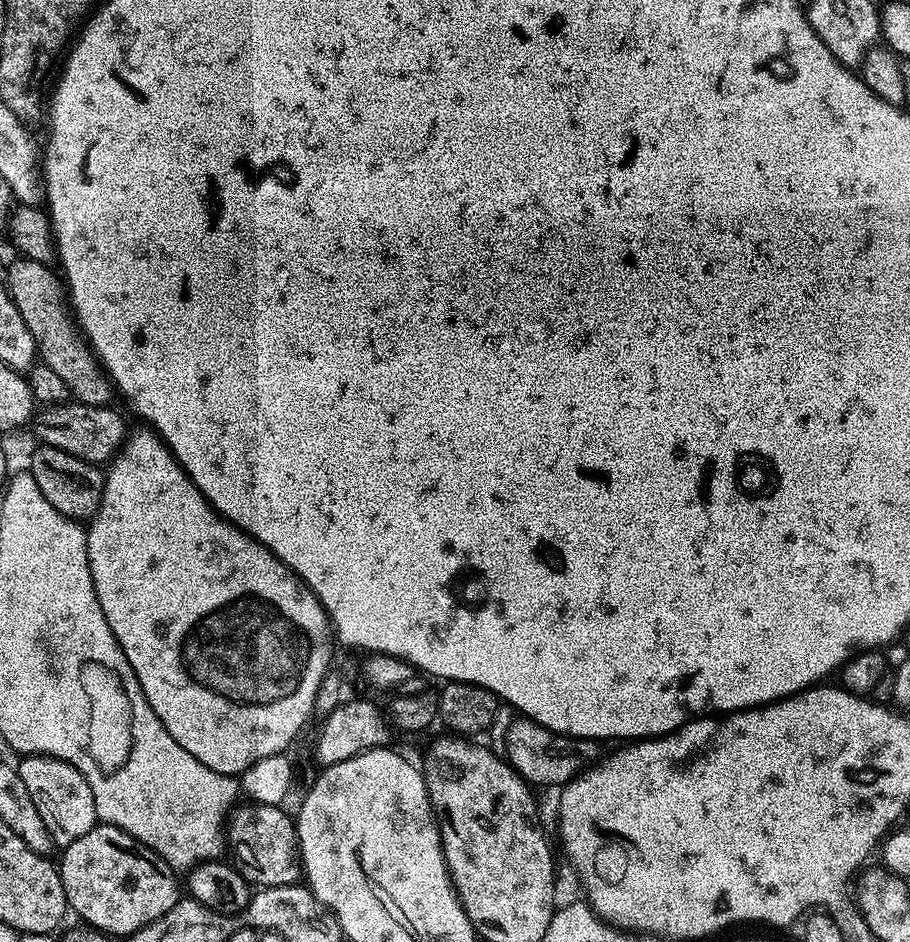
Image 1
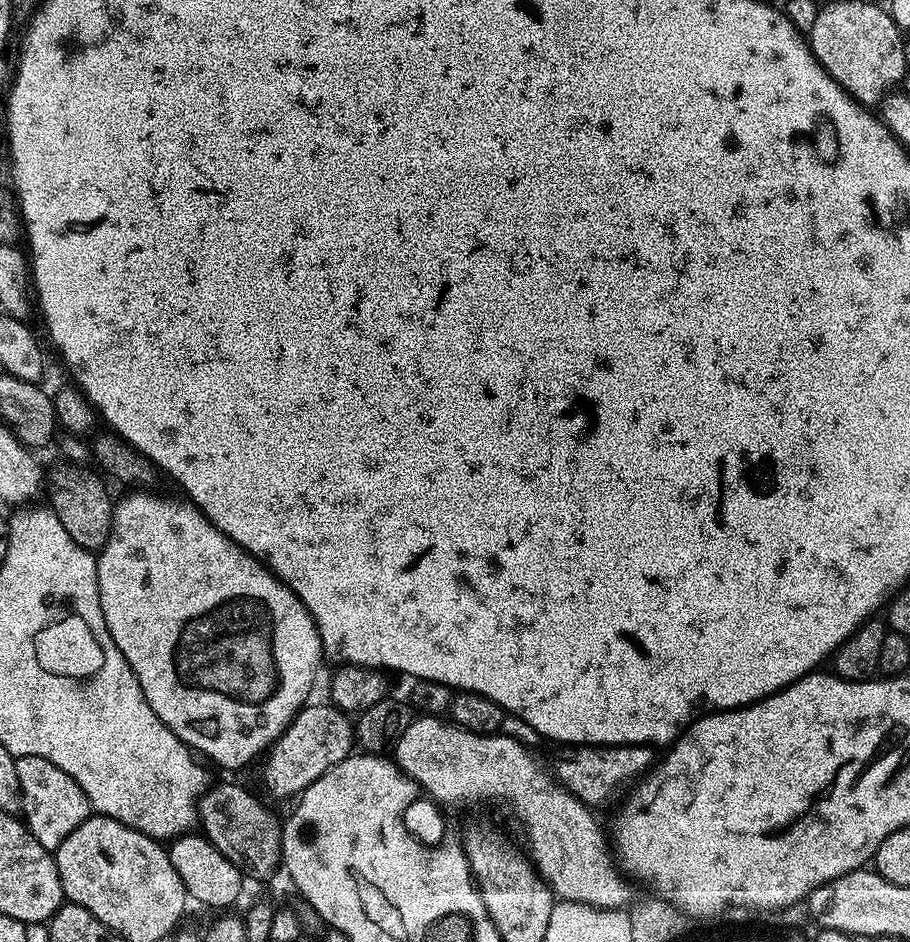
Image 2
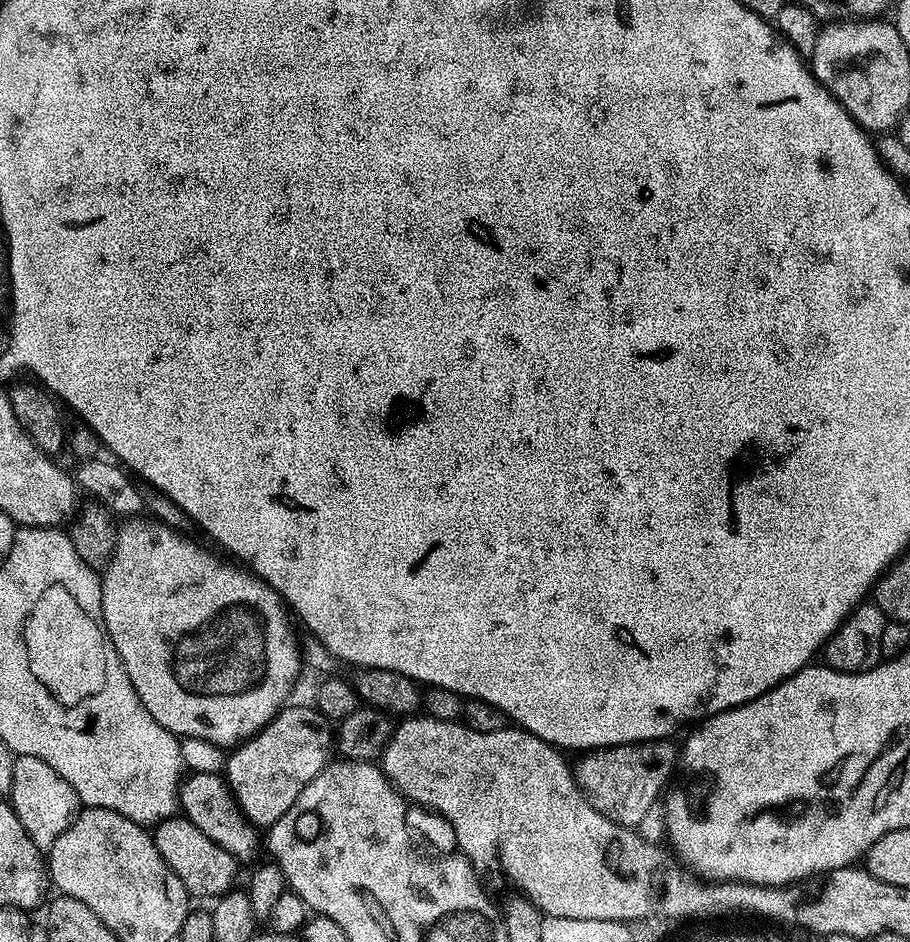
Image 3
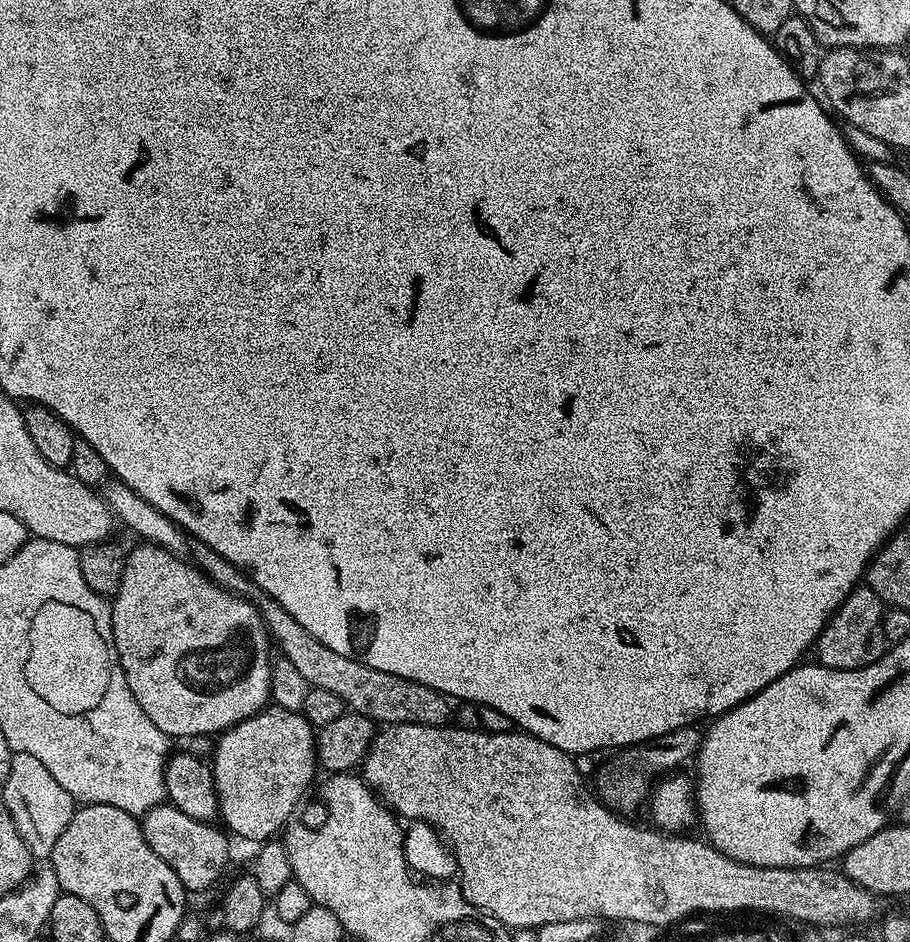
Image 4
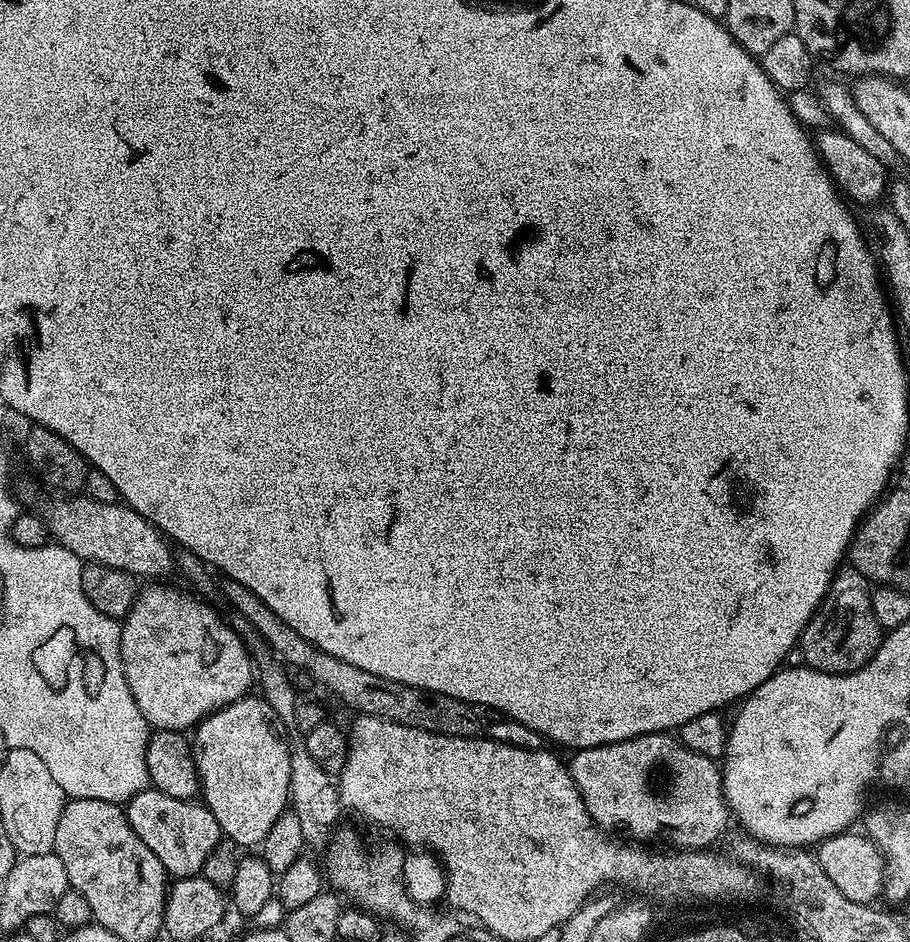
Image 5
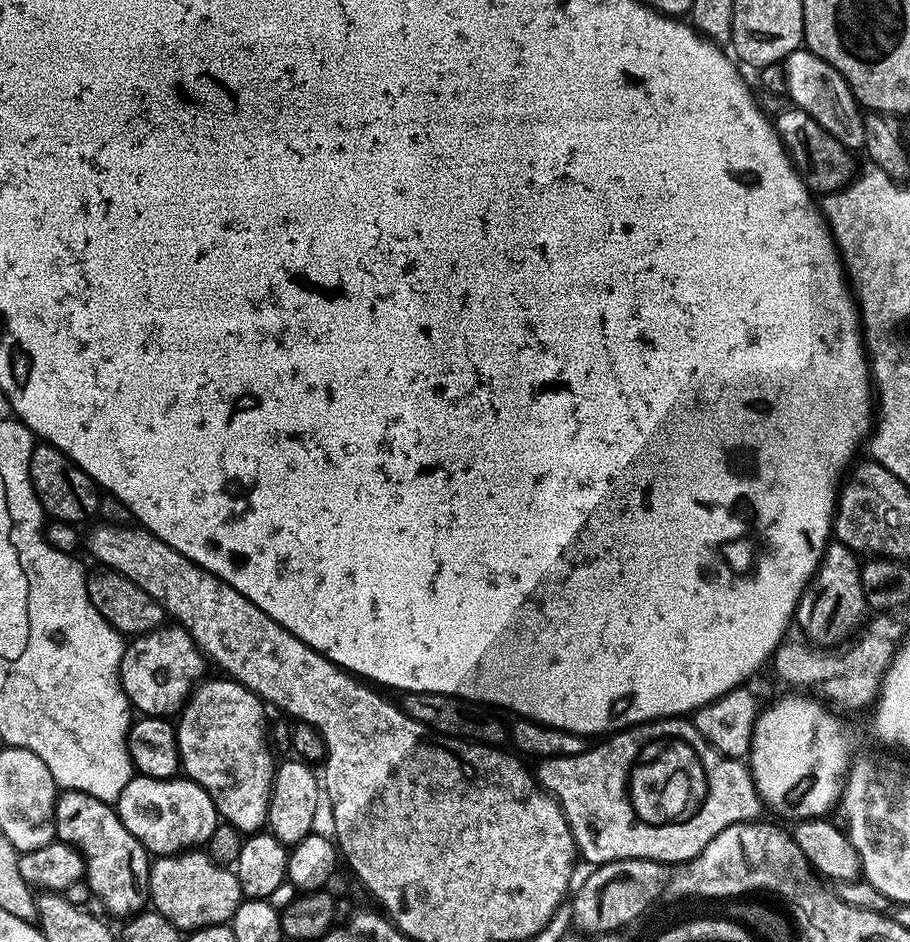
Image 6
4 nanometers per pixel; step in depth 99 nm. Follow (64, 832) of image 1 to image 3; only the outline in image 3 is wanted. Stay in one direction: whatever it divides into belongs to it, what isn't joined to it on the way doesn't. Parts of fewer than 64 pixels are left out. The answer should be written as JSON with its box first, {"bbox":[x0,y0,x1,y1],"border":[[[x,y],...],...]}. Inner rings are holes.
{"bbox":[10,756,81,850],"border":[[[16,756],[14,759],[14,782],[10,793],[10,803],[18,814],[18,822],[30,834],[30,842],[42,850],[50,849],[54,842],[72,824],[81,807],[80,800],[76,797],[74,786],[54,770],[42,758],[33,756]]]}

